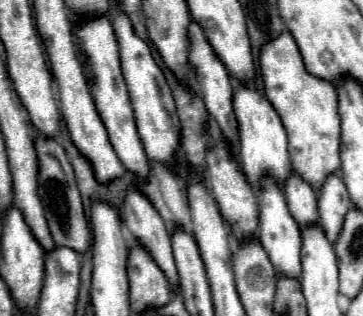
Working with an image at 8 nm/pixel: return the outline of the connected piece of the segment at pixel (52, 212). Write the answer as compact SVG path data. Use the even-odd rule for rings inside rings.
M43 135L37 137L37 157L39 157L39 193L41 193L41 201L45 205L45 215L47 215L47 223L53 235L53 241L57 247L69 247L77 253L85 253L91 245L91 231L89 231L89 223L83 211L83 203L81 203L81 195L79 189L75 185L75 177L73 177L73 167L65 157L65 149L59 145L57 139L47 139Z

